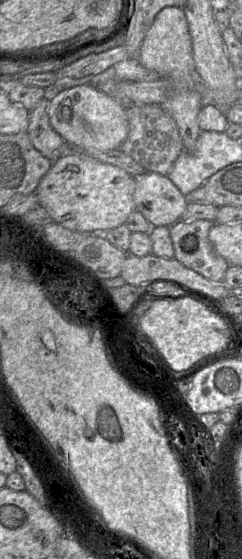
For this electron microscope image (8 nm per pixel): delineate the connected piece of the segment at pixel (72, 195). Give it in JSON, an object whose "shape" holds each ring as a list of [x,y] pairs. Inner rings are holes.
{"shape":[[[64,153],[52,162],[35,194],[52,220],[81,233],[103,233],[123,225],[135,210],[135,180],[123,169],[86,154]]]}

